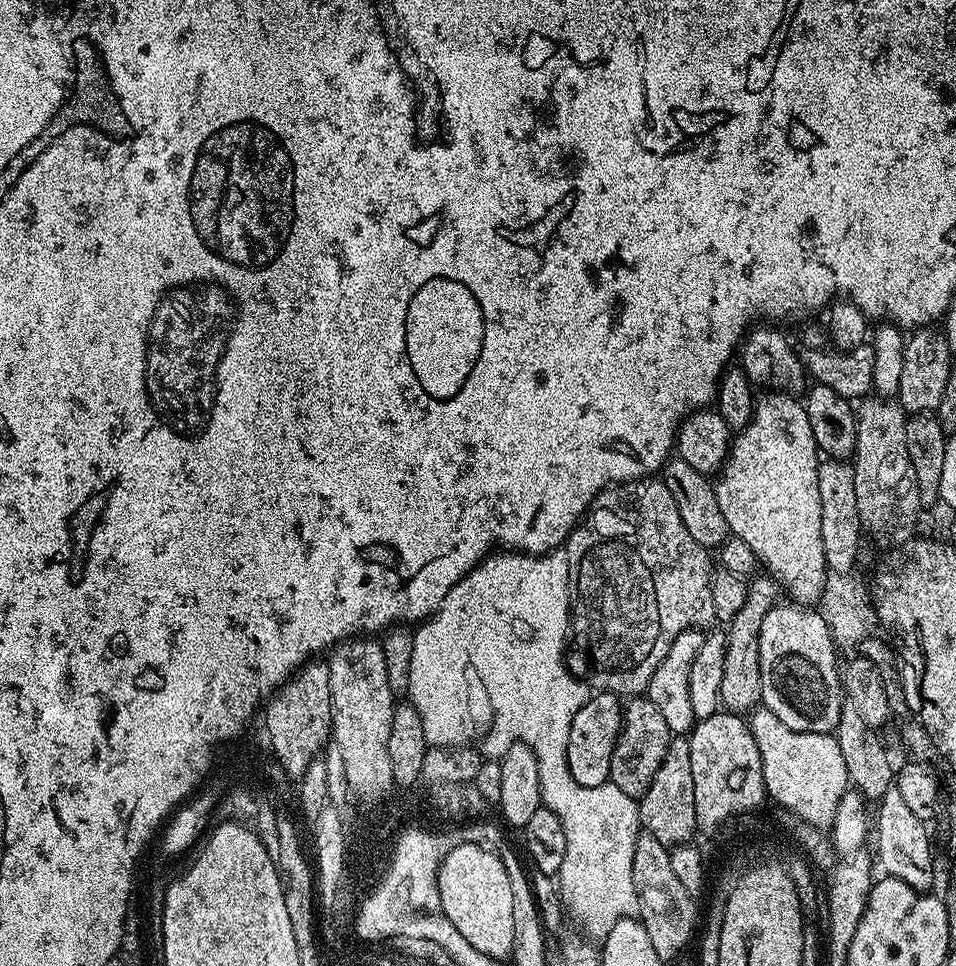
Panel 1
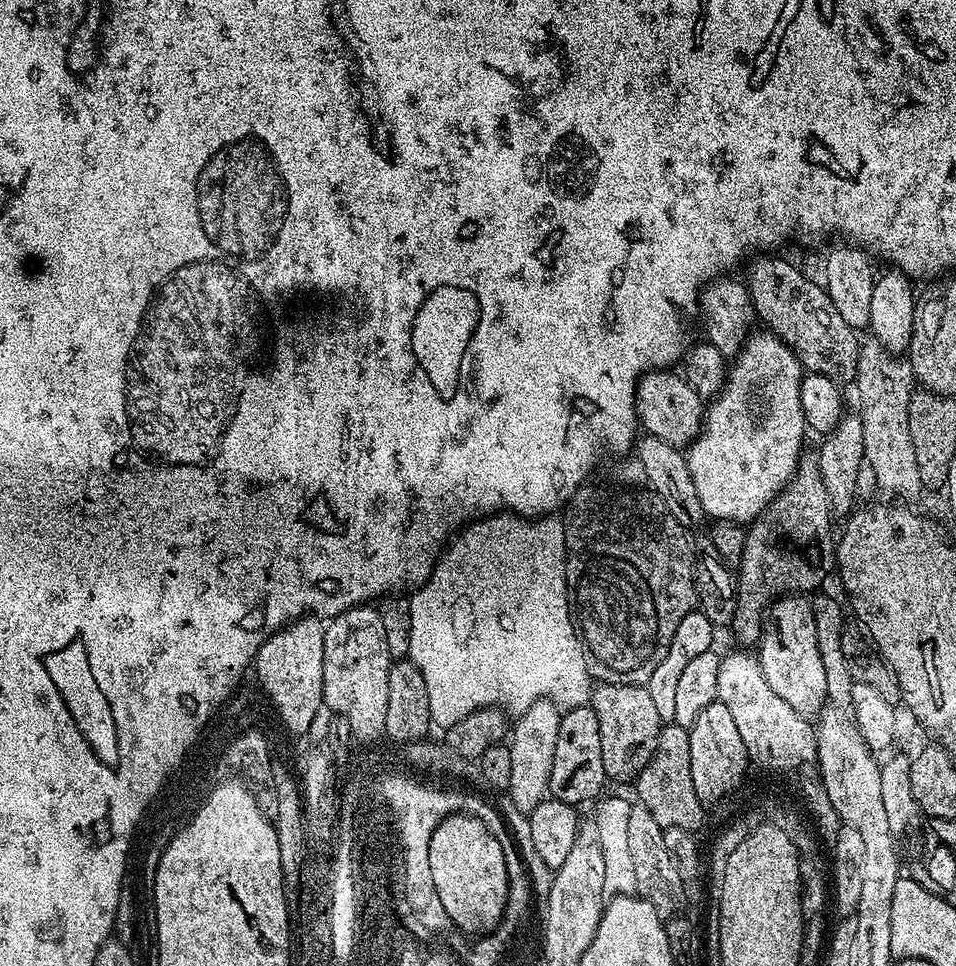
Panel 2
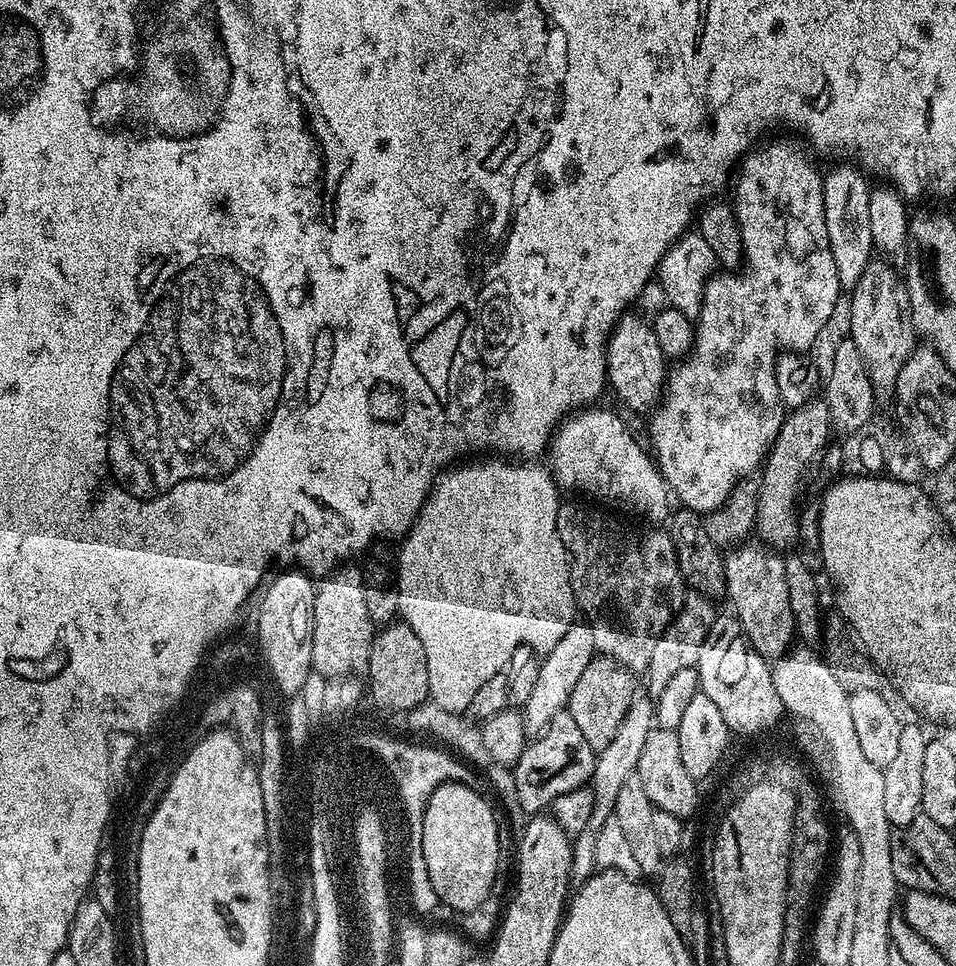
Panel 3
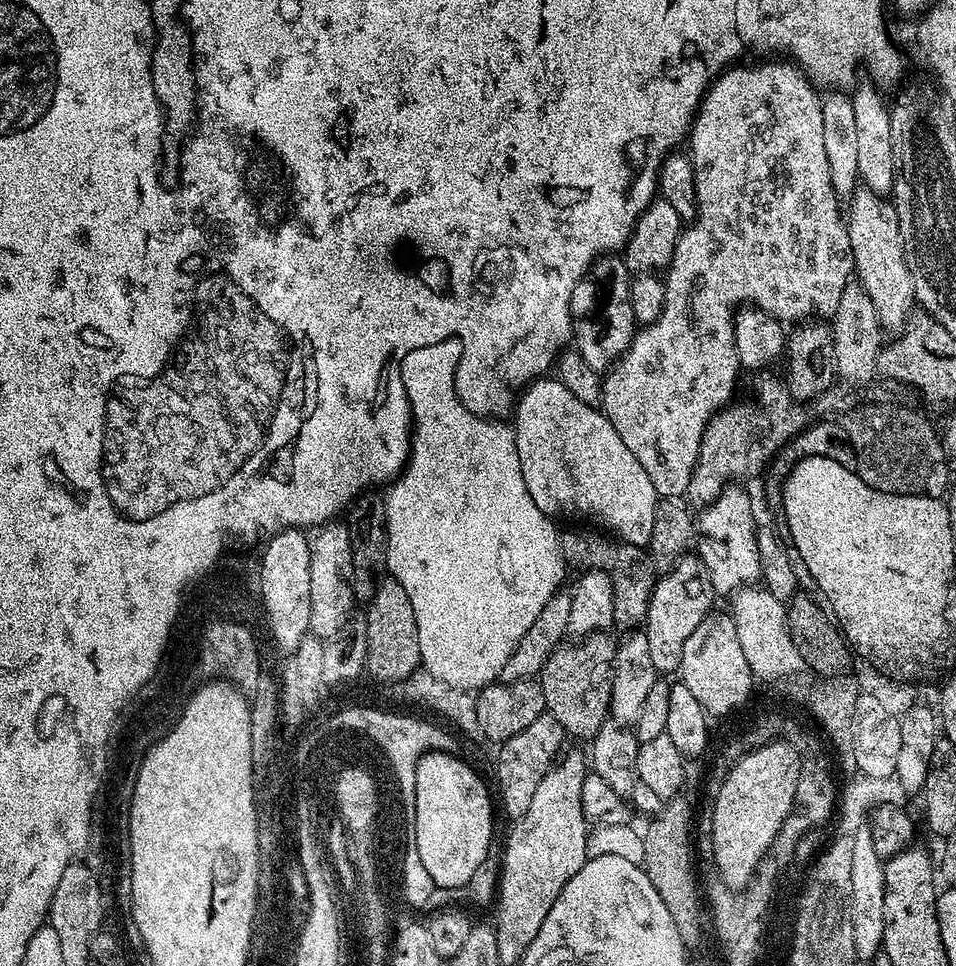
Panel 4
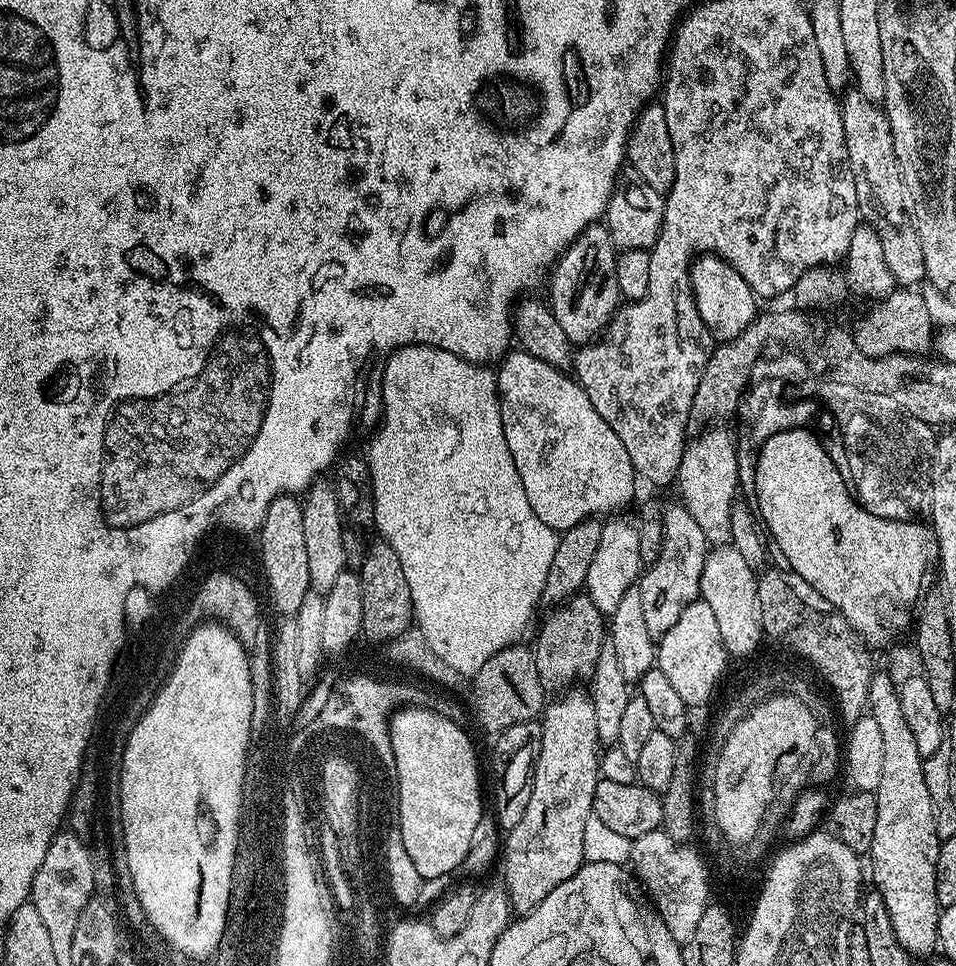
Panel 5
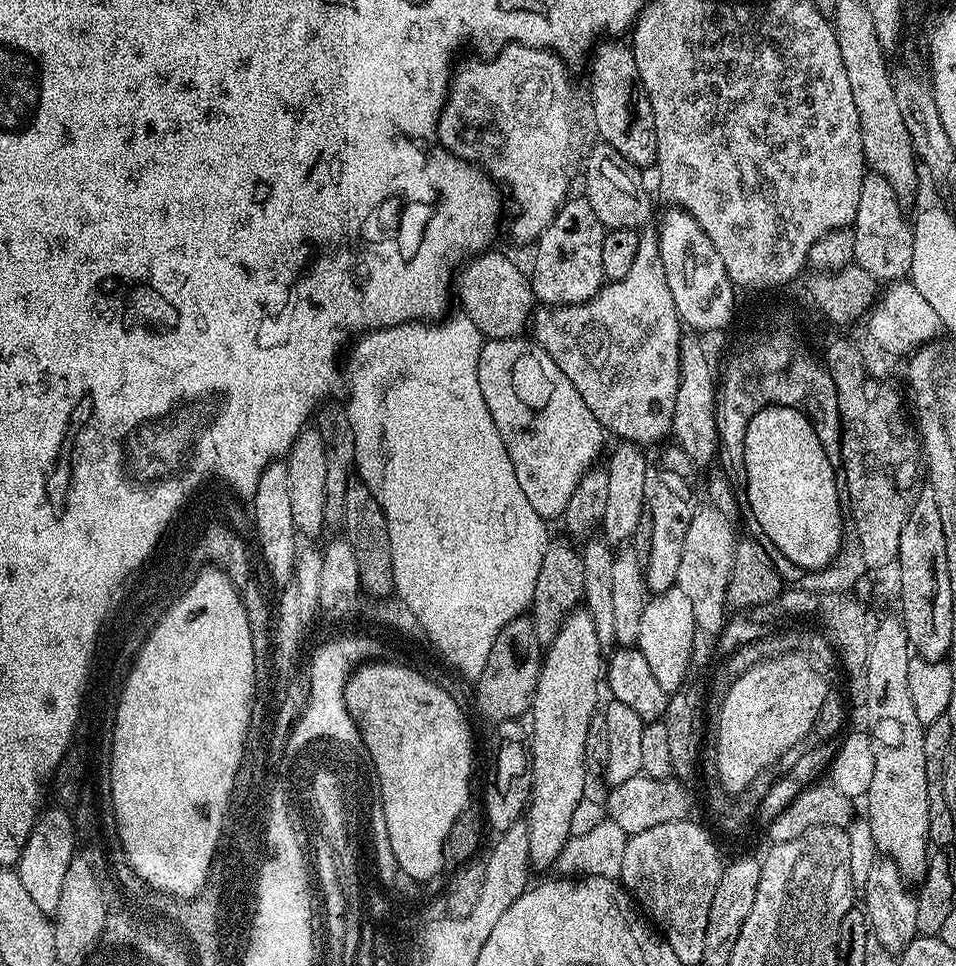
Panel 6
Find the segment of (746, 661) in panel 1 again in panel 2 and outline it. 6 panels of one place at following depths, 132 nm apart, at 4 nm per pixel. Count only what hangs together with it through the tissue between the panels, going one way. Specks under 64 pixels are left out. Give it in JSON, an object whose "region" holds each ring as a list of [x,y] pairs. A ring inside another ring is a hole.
{"region":[[[805,451],[799,462],[796,463],[796,472],[783,489],[772,501],[767,504],[763,512],[747,525],[744,537],[746,546],[742,546],[742,558],[738,565],[736,581],[736,605],[734,606],[734,618],[730,625],[730,631],[736,635],[737,645],[752,646],[760,639],[760,633],[764,630],[766,609],[769,604],[783,594],[808,594],[816,588],[831,573],[834,568],[834,532],[832,536],[832,524],[828,521],[830,509],[828,507],[828,495],[826,486],[822,486],[822,470],[818,466],[818,455],[815,451]]]}

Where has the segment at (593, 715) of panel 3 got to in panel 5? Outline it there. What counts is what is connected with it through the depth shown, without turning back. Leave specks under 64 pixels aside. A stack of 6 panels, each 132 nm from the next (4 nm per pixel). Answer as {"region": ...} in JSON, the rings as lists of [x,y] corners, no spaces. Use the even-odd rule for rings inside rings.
{"region":[[[586,594],[571,596],[549,612],[552,613],[545,618],[534,643],[538,674],[545,689],[568,690],[577,682],[587,681],[591,677],[598,654],[606,643],[606,616]]]}

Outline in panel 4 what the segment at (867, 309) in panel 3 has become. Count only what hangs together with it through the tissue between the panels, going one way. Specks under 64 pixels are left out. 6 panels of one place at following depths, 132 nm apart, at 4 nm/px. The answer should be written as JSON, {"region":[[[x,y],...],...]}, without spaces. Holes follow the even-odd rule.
{"region":[[[863,186],[851,193],[850,200],[852,210],[847,211],[846,223],[855,277],[866,290],[866,294],[870,294],[874,310],[878,310],[881,329],[885,333],[892,332],[888,334],[899,333],[914,311],[916,295],[914,278],[910,278],[910,266],[906,262],[896,205],[891,199],[879,196],[877,192]]]}

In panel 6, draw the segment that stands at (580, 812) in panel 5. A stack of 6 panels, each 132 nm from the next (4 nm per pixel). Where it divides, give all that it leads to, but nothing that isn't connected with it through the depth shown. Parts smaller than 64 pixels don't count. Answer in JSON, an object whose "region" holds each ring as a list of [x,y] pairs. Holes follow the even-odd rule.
{"region":[[[573,610],[562,622],[558,634],[546,646],[542,656],[538,686],[530,709],[530,771],[532,773],[532,795],[526,809],[526,823],[530,834],[528,862],[533,869],[549,868],[555,865],[562,846],[566,846],[570,830],[570,817],[578,802],[585,799],[584,783],[590,769],[586,758],[587,728],[593,715],[598,712],[596,691],[602,688],[602,649],[594,630],[594,618],[586,610]]]}

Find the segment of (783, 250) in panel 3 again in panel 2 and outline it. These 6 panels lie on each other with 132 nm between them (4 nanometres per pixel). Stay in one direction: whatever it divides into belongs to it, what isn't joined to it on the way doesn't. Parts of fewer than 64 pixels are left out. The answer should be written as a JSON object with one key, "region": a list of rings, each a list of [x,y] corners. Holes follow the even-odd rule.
{"region":[[[759,331],[749,335],[739,354],[731,361],[720,395],[707,405],[703,428],[686,448],[690,478],[694,482],[694,490],[698,490],[698,502],[702,502],[705,517],[708,518],[716,516],[712,518],[733,522],[755,520],[792,479],[805,447],[800,359],[773,332]]]}

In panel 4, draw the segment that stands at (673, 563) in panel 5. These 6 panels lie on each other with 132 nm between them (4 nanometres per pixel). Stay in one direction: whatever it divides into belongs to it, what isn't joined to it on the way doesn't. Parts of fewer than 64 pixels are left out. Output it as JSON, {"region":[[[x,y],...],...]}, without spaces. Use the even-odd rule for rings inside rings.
{"region":[[[699,555],[683,556],[669,572],[657,579],[650,598],[648,616],[642,625],[644,637],[650,646],[650,659],[654,661],[657,674],[679,673],[682,646],[686,646],[686,638],[690,638],[690,634],[694,634],[696,627],[713,611],[712,600],[714,601],[714,593],[710,574]]]}

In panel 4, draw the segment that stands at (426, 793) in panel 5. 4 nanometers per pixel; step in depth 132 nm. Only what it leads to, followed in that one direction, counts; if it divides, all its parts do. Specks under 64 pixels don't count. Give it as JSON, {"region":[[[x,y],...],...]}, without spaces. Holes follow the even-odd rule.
{"region":[[[431,751],[425,753],[417,763],[417,792],[414,806],[417,810],[417,846],[418,855],[422,858],[422,866],[426,866],[426,874],[430,874],[433,885],[438,888],[460,888],[466,884],[471,884],[474,870],[482,865],[488,852],[493,851],[492,844],[492,800],[488,797],[488,788],[484,785],[484,780],[467,764],[464,760],[459,760],[459,755],[452,752]]]}

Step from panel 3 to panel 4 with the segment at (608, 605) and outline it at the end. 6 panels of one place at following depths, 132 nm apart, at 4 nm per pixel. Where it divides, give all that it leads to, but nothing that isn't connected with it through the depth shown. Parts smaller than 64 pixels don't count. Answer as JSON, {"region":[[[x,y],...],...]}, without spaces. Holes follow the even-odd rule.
{"region":[[[565,531],[560,542],[560,550],[564,554],[565,565],[581,564],[581,569],[599,570],[610,578],[614,586],[615,627],[624,628],[623,630],[636,630],[643,625],[648,616],[650,598],[658,579],[658,573],[652,567],[652,557],[644,548],[612,540],[603,540],[596,532],[567,533]]]}

